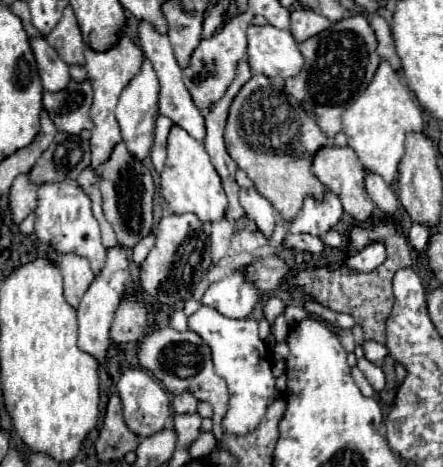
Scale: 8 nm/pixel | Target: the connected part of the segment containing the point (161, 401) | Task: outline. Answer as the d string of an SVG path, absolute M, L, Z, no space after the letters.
M141 368L125 370L121 380L117 382L117 392L119 392L121 404L123 404L125 424L137 438L153 436L153 434L165 430L167 428L167 420L171 424L171 402L169 402L169 396L167 396L165 388L149 372L141 370Z

